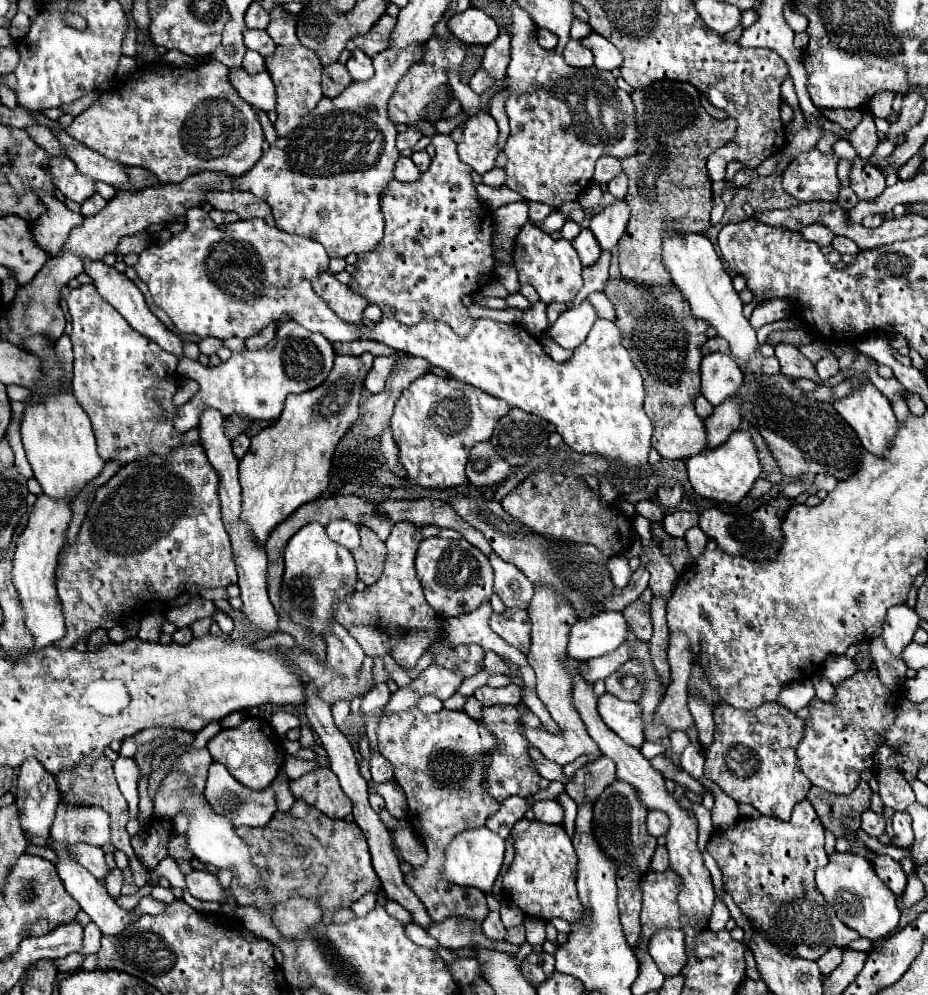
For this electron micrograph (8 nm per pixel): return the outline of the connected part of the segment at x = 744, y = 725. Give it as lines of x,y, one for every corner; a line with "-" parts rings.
775,701
755,711
735,709
721,703
713,709
715,743
705,749
705,777
715,781
737,803
753,805
761,815
791,819
793,807
807,797
809,779
801,773
797,745
803,739
805,721
783,711

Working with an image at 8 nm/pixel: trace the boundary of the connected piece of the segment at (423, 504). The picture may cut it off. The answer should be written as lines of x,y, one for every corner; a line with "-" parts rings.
417,499
417,501
385,501
377,503
375,509
379,513
387,513
387,517
395,521
409,521
415,523
417,527
423,525
437,525
437,527
447,527
455,529
465,537
471,545
481,549
485,555
491,555
491,545
483,537
481,531
475,531
467,521
459,519
459,515
453,513
449,503
445,501
433,501
433,499

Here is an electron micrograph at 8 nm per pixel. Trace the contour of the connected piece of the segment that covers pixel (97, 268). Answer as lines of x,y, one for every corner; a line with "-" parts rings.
91,261
91,263
87,263
87,271
85,271
85,273
93,279
93,283
95,283
99,295
101,295
109,305
113,305
113,307
129,321
129,325
131,325
133,329
137,329
141,335
153,339
161,349
173,353
177,359
183,359
183,357
185,357
185,355
183,355
183,341
181,341
173,331
169,331
169,329
151,313
151,309
149,309
147,303
145,303
143,293
137,289
137,285
135,285
131,279
127,279
127,275
119,273
115,267
109,267
109,265
101,263
101,261

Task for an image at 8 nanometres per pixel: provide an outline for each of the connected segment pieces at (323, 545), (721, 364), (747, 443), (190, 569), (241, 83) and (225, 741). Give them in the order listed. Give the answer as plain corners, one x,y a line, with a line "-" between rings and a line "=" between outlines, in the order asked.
309,523
299,529
285,547
285,573
283,573
283,609
295,623
311,629
323,637
325,625
333,615
333,603
345,599
355,591
357,571
349,549
331,541
321,523
=
711,353
711,355
703,357
703,361
701,361
701,395
709,403
713,403
715,407
721,405
727,397
735,395
741,385
743,385
743,373
731,355
=
735,431
723,445
689,457
685,465
695,493
699,493
705,499
715,499
725,503
739,503
763,473
757,447
753,443
753,437
747,431
=
181,443
179,447
169,451
165,457
149,455
149,457
137,459
133,463
127,463
103,487
99,487
99,491
95,493
95,501
91,505
91,513
87,511
87,517
85,517
85,521
81,525
77,541
67,545
59,555
57,593
59,593
61,605
63,605
67,635
57,643
57,647
71,649
75,645
75,641
79,641
79,639
85,641
91,631
95,631
99,627
111,629
113,625
119,623
119,609
127,611
127,609
139,607
141,603
147,603
147,601
159,601
159,611
165,613
171,607
179,607
179,605
189,603
205,587
227,587
231,583
237,583
237,569
235,569
235,561
233,561
233,555
231,555
231,541
229,541
229,535
227,535
227,531
223,527
223,521
221,521
221,505
219,505
217,487
219,487
219,475
211,467
211,463
207,461
207,455
205,455
205,451
203,451
203,447
199,443
=
243,69
229,71
229,79
235,85
235,89
239,91
239,95
253,107
267,111
267,113
277,109
275,85
267,71
257,73
257,75
247,75
=
247,717
239,727
235,729
221,729
209,743
207,749
211,751
213,759
223,763
229,773
245,787
249,789
267,789
273,779
279,775
283,761
285,761
285,751
277,745
279,737
269,725
265,717

